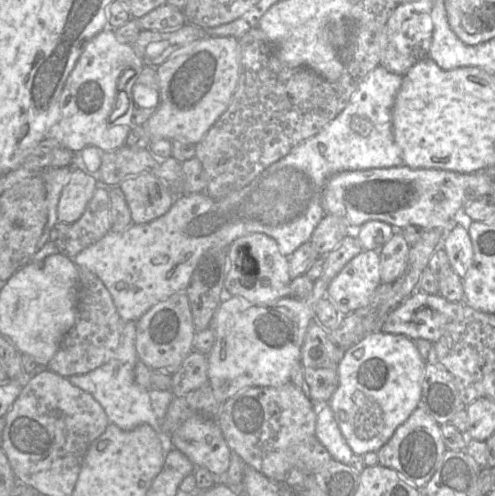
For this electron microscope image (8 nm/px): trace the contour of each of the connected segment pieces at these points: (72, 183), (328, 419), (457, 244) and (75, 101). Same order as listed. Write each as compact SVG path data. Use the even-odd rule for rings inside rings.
M71 168L68 183L64 186L57 206L58 222L73 223L84 213L98 187L97 179L79 168Z
M328 402L314 405L317 414L315 436L334 460L349 463L354 454L347 444Z
M457 224L445 239L443 248L452 269L463 278L473 262L473 247L468 230Z
M106 27L100 31L89 41L69 74L59 97L57 120L49 128L45 138L56 140L74 153L88 146L97 147L105 152L123 146L131 127L126 124L114 124L113 121L110 122L109 116L114 109L120 91L124 91L129 99L134 97L133 83L138 79L143 67L144 65L136 55L133 46L119 42L114 34L114 29ZM129 70L134 70L134 75L130 75Z

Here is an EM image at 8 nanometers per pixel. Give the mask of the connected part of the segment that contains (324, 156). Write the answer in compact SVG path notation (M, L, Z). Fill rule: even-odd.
M377 66L359 83L358 87L350 97L346 107L331 122L329 122L317 134L304 140L296 147L294 147L286 156L284 156L283 158L281 158L280 160L266 168L262 173L260 173L251 183L249 183L244 188L238 191L234 191L225 196L224 198L218 200L210 198L204 192L195 194L184 194L182 196L179 196L174 200L169 211L164 215L160 216L159 218L156 218L155 220L152 220L142 225L131 224L126 230L122 232L109 231L100 240L83 249L72 259L77 267L79 267L80 269L89 270L102 281L104 286L109 291L120 317L120 342L114 357L109 362L95 368L94 370L86 374L73 375L68 378L73 385L90 393L95 398L95 400L98 401L98 403L104 409L110 423L117 425L122 430L132 430L140 424L148 424L149 426L152 426L156 431L158 431L158 429L160 428L162 419L157 418L152 408L149 390L138 385L135 381L134 368L137 361L139 360L135 346L136 324L137 321L151 307L153 307L157 303L167 299L173 294L185 292L189 285L193 271L197 266L199 259L205 252L207 252L210 249L227 249L234 240L240 237L254 233L261 233L274 239L278 245L280 254L285 257L289 257L298 247L300 247L303 243L308 242L310 240L311 235L315 230L316 226L325 216L325 211L322 206L322 196L325 184L331 175L344 171L360 171L371 168L390 168L403 165L403 154L401 149L394 140L392 123L392 110L396 99L396 95L402 84L402 79L403 76L394 74L388 71L383 66Z

